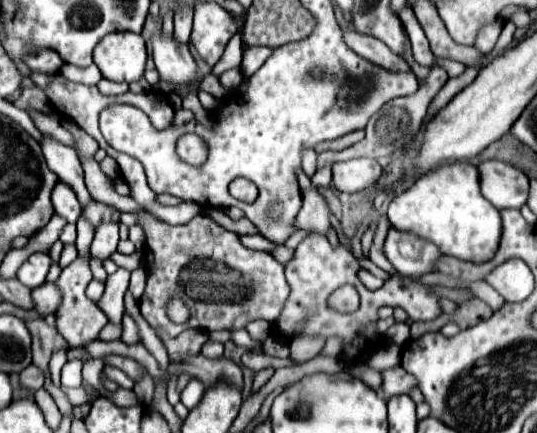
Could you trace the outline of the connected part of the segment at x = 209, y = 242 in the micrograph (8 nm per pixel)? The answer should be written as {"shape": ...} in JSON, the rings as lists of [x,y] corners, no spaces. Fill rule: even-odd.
{"shape":[[[138,212],[138,216],[140,216],[140,226],[146,232],[146,248],[150,250],[144,254],[144,266],[148,268],[148,284],[140,298],[140,312],[152,328],[158,328],[158,326],[166,328],[166,332],[172,338],[176,338],[184,328],[186,330],[198,328],[198,330],[206,330],[206,332],[238,330],[238,328],[244,328],[252,320],[262,318],[262,320],[274,322],[280,316],[290,290],[288,290],[288,284],[284,278],[284,266],[280,262],[276,262],[272,254],[244,248],[234,232],[228,232],[226,228],[218,226],[208,216],[196,216],[188,224],[182,224],[182,226],[170,226],[166,222],[158,222],[148,212]],[[194,258],[212,258],[218,262],[226,262],[230,268],[236,268],[236,270],[252,276],[256,282],[256,294],[252,298],[244,300],[242,304],[228,304],[228,302],[208,304],[208,302],[194,302],[186,296],[180,296],[176,292],[178,274]],[[172,296],[180,296],[186,302],[186,306],[190,310],[190,318],[186,320],[186,324],[174,324],[168,318],[166,302]]]}

